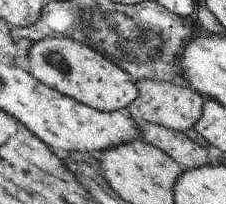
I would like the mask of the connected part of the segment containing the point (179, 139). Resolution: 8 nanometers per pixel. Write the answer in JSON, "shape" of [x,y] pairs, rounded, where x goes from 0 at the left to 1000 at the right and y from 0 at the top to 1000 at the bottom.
{"shape":[[[650,593],[615,598],[615,627],[633,691],[735,740],[819,833],[925,809],[920,725],[845,686],[814,642],[743,632]]]}

